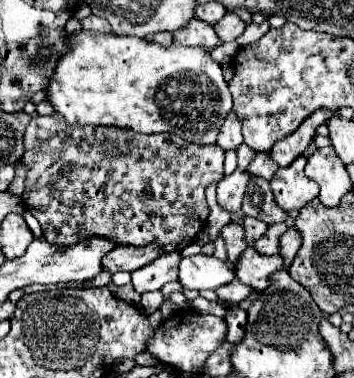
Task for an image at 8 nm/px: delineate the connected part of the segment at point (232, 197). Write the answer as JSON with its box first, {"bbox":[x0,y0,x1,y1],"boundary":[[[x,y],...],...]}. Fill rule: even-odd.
{"bbox":[218,169,248,213],"boundary":[[[236,169],[234,173],[226,175],[218,183],[218,205],[230,213],[236,213],[242,205],[246,185],[248,185],[248,173]]]}

